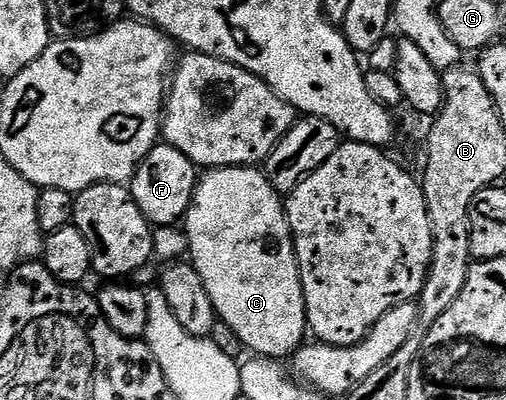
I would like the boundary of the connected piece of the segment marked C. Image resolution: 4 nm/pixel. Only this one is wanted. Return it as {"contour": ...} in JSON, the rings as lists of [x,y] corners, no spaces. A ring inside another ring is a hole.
{"contour":[[[255,165],[208,170],[195,187],[185,216],[186,223],[189,259],[195,264],[197,273],[201,273],[205,289],[209,289],[216,316],[241,337],[248,352],[272,361],[283,361],[286,355],[287,358],[294,356],[309,335],[307,310],[285,203],[266,174]]]}

